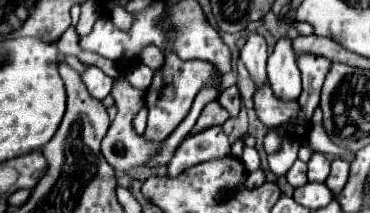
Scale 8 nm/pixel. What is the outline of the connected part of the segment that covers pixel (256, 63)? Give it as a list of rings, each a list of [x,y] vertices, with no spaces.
[[[255,34],[247,40],[247,44],[243,46],[241,50],[241,56],[239,56],[245,64],[245,68],[249,70],[253,82],[257,88],[265,86],[267,84],[267,74],[265,74],[265,62],[267,62],[267,44],[265,44],[265,38]]]

